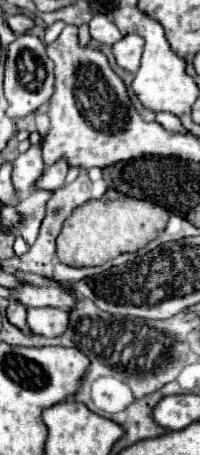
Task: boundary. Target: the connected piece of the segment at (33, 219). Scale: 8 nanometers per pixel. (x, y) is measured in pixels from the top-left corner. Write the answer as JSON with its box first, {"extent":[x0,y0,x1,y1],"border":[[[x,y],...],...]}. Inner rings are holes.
{"extent":[17,190,51,244],"border":[[[33,190],[33,194],[27,194],[17,204],[17,210],[25,214],[25,226],[17,226],[17,232],[25,238],[27,244],[33,244],[39,234],[39,226],[45,216],[45,204],[49,198],[51,198],[51,192],[47,190]]]}

